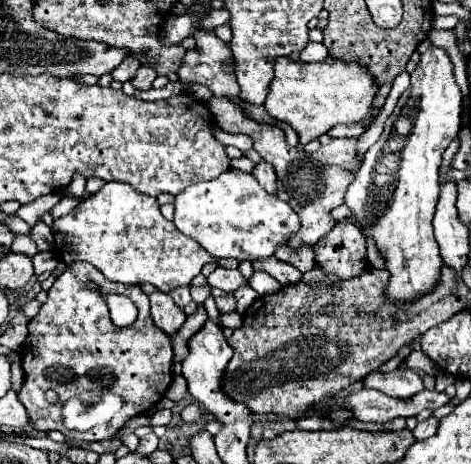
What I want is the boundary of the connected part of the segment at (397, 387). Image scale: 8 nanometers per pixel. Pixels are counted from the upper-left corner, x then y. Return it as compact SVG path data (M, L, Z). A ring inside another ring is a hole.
M393 370L389 374L379 374L379 372L371 372L369 376L365 376L365 388L373 388L379 390L387 396L395 396L395 398L411 398L415 394L419 394L421 390L425 390L423 384L423 376L419 376L417 372L403 372L403 370Z

